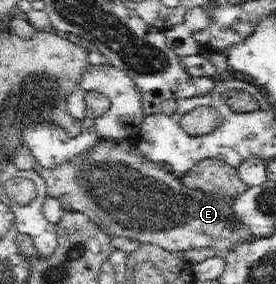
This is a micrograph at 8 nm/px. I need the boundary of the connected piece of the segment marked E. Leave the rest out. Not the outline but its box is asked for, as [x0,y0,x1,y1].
[33,139,254,255]

